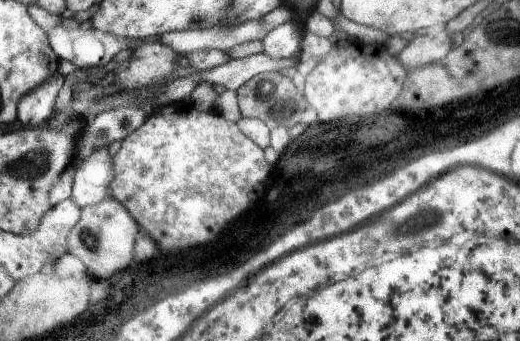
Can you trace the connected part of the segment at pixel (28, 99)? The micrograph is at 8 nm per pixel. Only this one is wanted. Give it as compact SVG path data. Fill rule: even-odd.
M55 72L47 81L26 93L16 105L16 119L25 127L44 127L53 117L53 100L64 77Z

